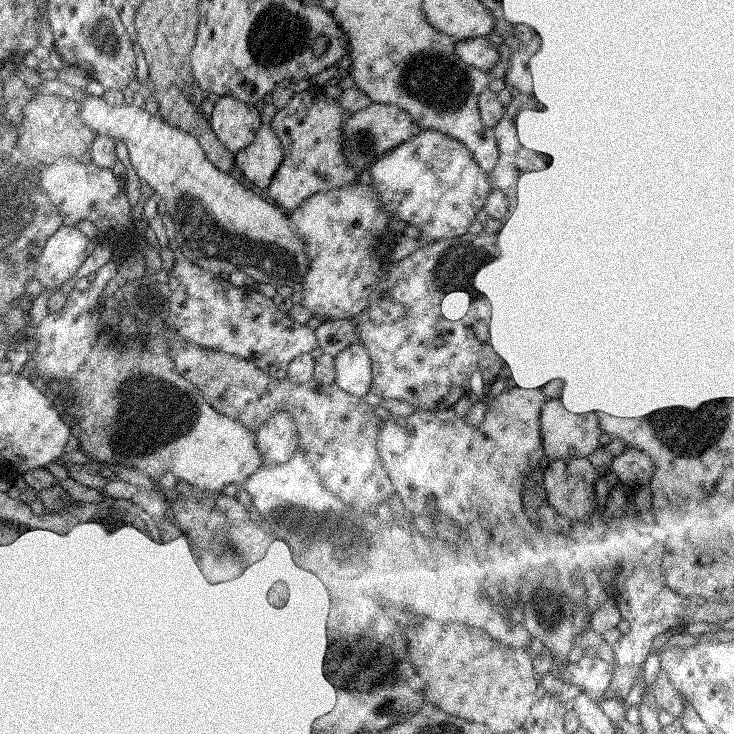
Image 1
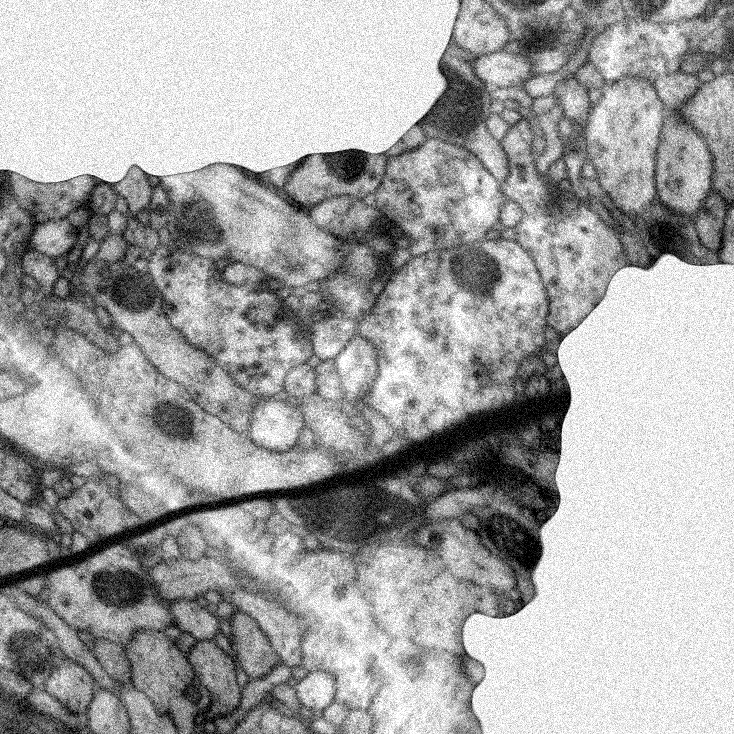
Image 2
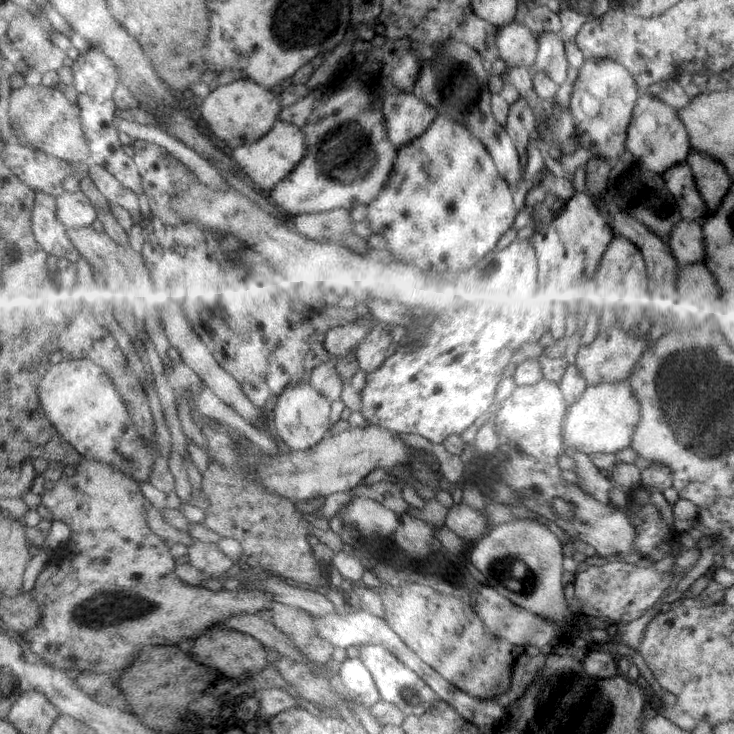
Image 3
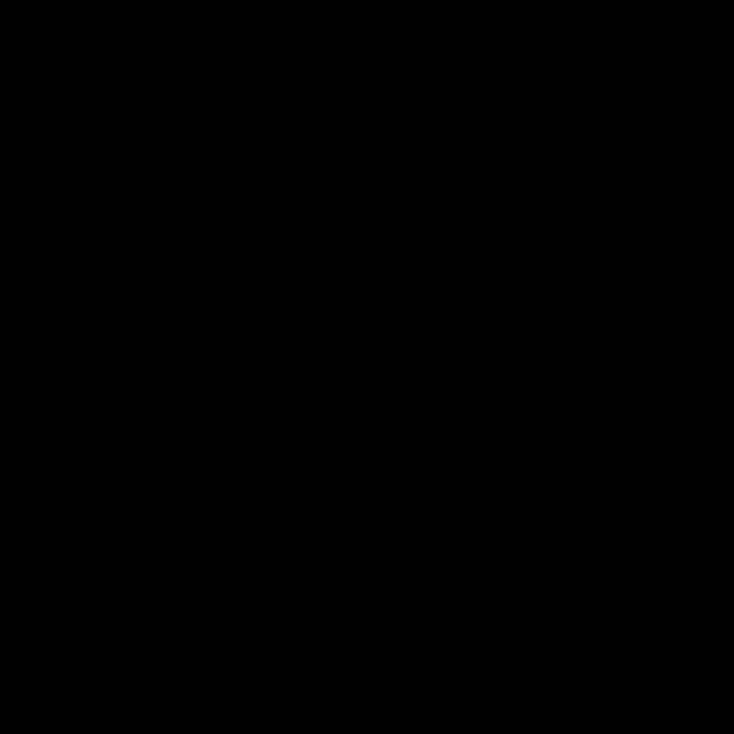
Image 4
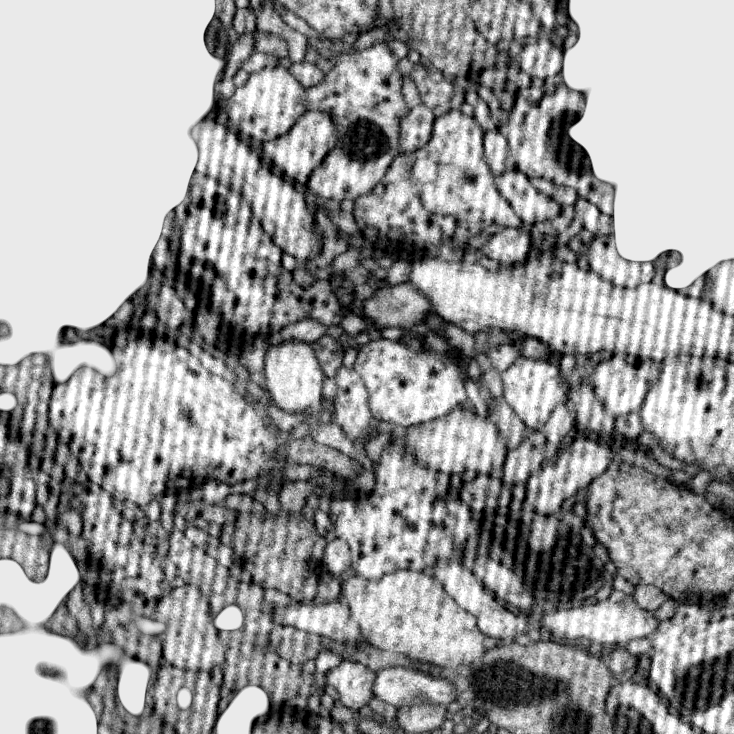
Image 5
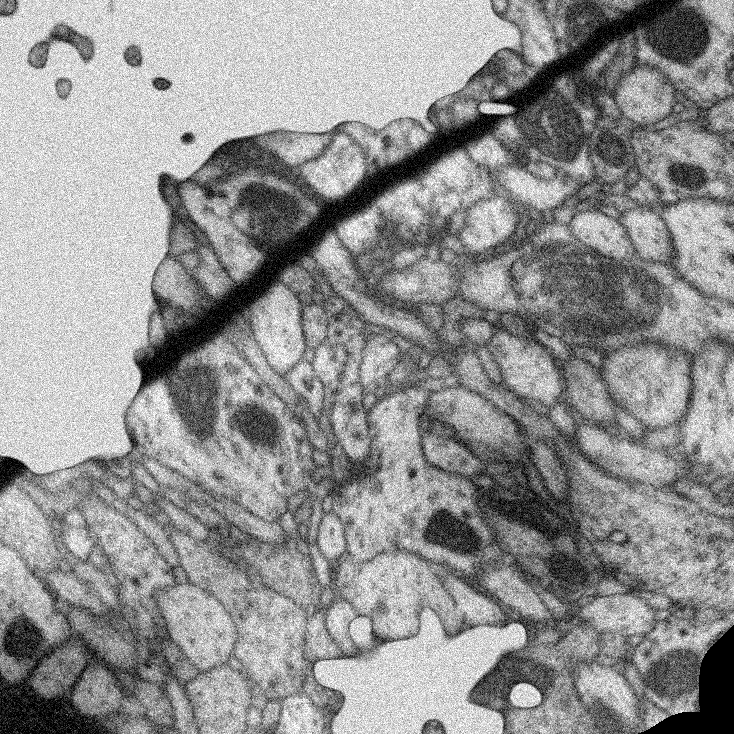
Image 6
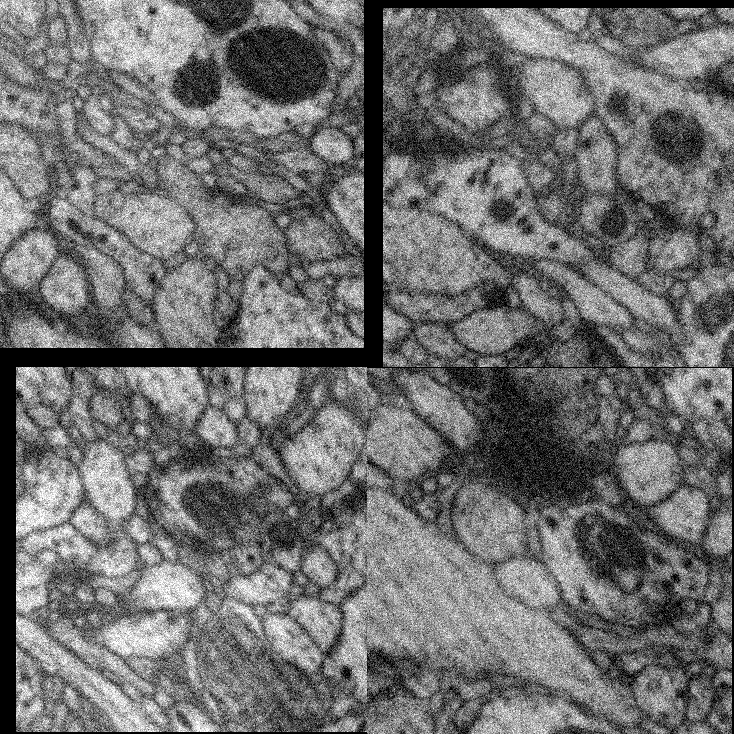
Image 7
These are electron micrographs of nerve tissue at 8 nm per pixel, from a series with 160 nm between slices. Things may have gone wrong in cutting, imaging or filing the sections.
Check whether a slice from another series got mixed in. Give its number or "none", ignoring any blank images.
none

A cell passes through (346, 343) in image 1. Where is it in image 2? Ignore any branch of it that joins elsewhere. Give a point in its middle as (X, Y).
(331, 335)

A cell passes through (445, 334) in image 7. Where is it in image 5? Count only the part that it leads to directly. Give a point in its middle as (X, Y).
(415, 720)

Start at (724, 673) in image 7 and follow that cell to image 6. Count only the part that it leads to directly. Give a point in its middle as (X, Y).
(338, 362)

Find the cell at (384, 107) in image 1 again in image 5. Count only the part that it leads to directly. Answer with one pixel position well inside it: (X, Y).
(416, 129)

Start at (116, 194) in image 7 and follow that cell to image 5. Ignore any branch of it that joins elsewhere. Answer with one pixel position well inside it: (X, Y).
(184, 619)

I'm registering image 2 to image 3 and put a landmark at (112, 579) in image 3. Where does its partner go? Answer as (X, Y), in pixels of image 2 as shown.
(121, 559)

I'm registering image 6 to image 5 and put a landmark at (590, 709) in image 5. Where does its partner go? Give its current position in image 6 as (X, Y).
(566, 698)

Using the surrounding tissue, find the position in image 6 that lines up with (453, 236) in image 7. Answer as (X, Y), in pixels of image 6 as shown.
(422, 570)

